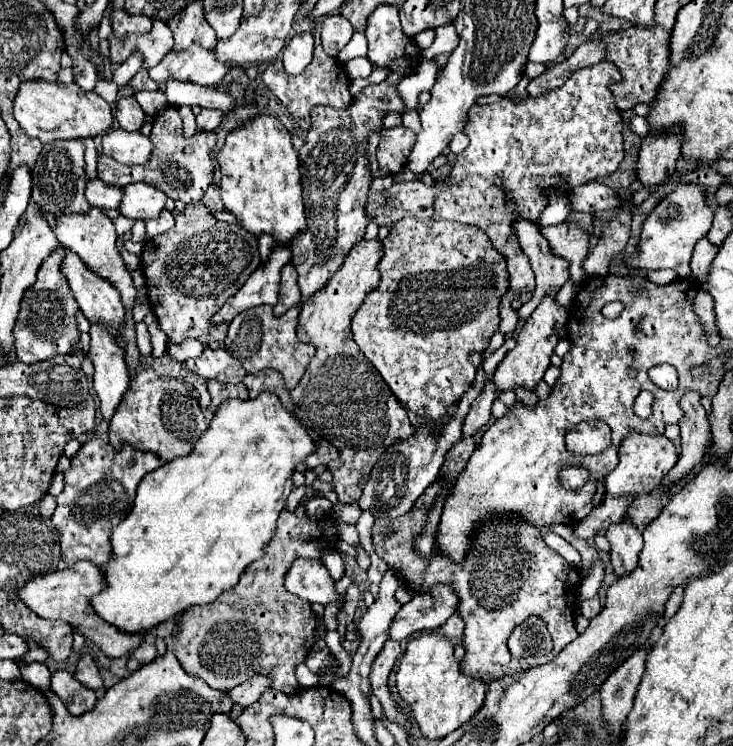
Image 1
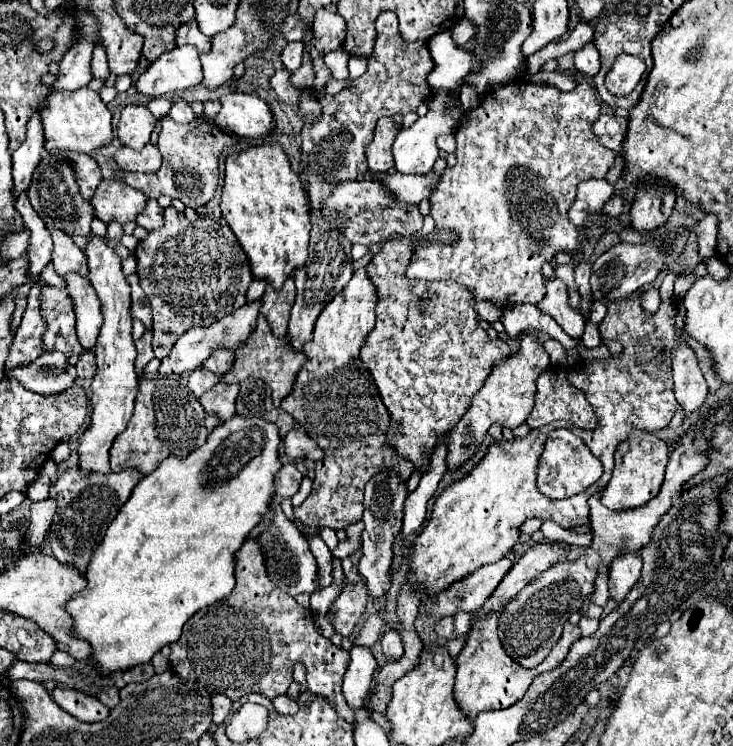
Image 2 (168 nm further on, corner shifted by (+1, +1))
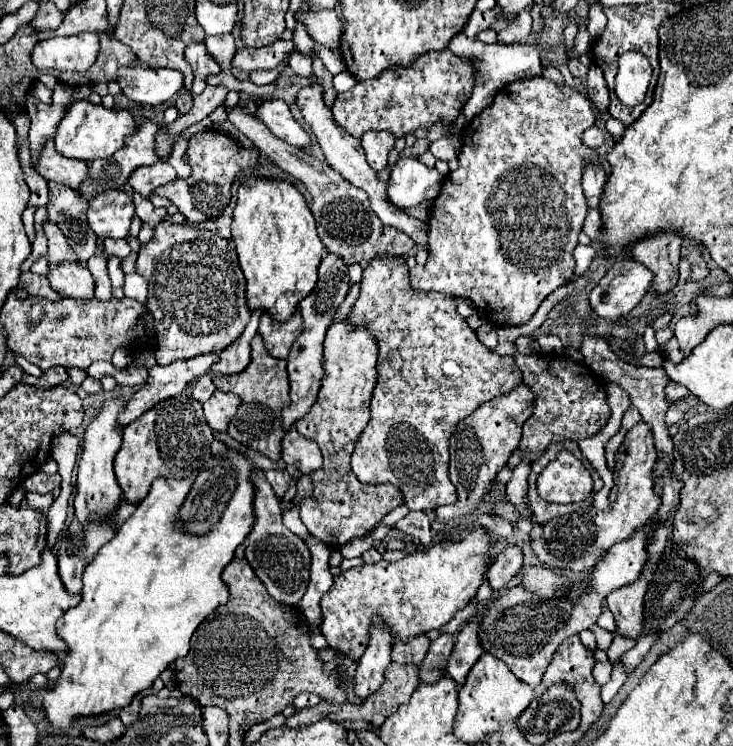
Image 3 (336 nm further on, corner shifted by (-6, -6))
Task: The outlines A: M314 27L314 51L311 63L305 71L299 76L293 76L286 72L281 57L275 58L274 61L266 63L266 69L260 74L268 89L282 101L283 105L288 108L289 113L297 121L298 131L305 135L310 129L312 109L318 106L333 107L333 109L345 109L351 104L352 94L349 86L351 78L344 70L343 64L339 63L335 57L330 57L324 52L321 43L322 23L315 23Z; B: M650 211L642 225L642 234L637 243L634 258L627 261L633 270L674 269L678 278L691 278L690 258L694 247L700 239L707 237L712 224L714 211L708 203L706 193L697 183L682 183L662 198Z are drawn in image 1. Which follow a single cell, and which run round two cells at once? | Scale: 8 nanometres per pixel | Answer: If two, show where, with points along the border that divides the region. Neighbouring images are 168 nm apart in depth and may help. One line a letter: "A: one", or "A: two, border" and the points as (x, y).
A: one
B: one

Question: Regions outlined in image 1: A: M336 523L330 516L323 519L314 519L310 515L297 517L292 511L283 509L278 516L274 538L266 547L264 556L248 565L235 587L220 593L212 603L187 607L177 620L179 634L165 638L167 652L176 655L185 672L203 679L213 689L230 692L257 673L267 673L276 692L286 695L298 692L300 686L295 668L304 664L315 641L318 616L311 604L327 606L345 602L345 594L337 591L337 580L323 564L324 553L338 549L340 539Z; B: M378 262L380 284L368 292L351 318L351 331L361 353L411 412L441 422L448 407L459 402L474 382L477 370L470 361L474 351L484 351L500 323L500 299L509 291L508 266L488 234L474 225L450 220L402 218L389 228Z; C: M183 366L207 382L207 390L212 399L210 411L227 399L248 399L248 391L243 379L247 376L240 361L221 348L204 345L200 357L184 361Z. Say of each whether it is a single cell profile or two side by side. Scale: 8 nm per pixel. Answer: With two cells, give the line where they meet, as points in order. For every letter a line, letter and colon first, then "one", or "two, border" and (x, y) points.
A: two, border (322, 563), (298, 557), (284, 577), (283, 585), (289, 592), (311, 603)
B: one
C: two, border (207, 382), (211, 379), (224, 383), (242, 382)

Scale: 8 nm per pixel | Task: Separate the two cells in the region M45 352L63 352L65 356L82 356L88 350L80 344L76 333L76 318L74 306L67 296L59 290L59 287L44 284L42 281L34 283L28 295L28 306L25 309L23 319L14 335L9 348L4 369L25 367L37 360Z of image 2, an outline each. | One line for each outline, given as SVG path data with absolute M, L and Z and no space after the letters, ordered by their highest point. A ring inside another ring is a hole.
M42 281L34 283L28 295L28 306L23 319L14 335L9 348L4 369L25 367L37 360L43 354L42 337L46 330L42 313L40 312L39 293L43 286Z
M43 283L39 298L40 312L46 325L42 337L43 350L63 352L68 357L86 354L88 350L83 348L77 337L74 306L67 293Z

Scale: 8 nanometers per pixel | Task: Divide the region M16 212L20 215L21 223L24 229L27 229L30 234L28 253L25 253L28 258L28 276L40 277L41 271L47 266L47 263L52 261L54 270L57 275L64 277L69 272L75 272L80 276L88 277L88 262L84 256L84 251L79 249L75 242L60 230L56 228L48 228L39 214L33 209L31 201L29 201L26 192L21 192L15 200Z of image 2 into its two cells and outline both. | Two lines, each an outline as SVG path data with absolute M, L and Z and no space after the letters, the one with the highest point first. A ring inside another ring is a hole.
M21 192L15 200L16 212L20 215L24 229L30 234L28 253L28 276L40 277L41 271L51 261L53 243L45 222L33 209L26 192Z
M48 228L53 243L51 261L57 275L64 277L69 272L88 277L88 262L84 251L79 249L75 242L60 230Z

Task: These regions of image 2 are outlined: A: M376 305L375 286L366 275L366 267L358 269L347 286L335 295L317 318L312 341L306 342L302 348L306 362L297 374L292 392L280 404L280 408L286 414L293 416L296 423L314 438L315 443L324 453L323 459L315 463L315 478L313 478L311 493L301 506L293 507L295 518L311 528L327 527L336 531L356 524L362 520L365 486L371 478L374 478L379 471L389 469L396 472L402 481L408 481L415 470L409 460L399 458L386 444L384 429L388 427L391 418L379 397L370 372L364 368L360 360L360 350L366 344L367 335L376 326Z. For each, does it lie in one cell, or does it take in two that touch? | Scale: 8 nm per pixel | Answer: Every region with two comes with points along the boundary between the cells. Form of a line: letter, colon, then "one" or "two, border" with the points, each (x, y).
A: one

